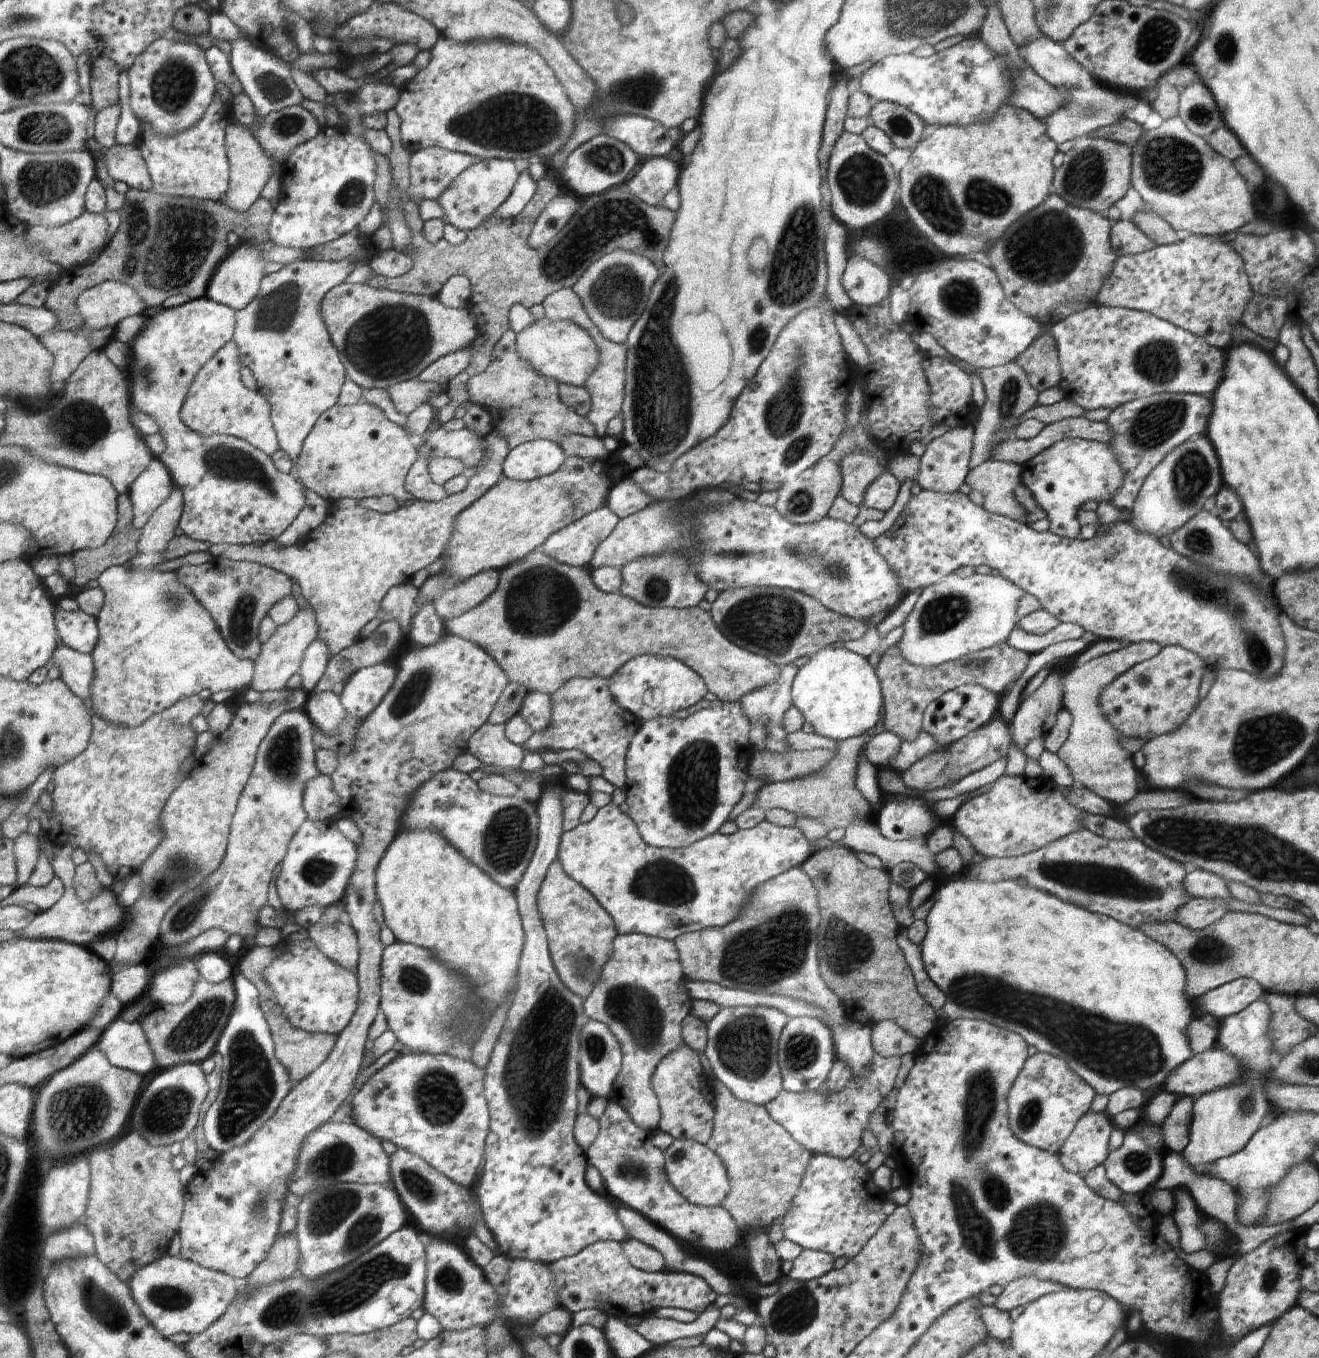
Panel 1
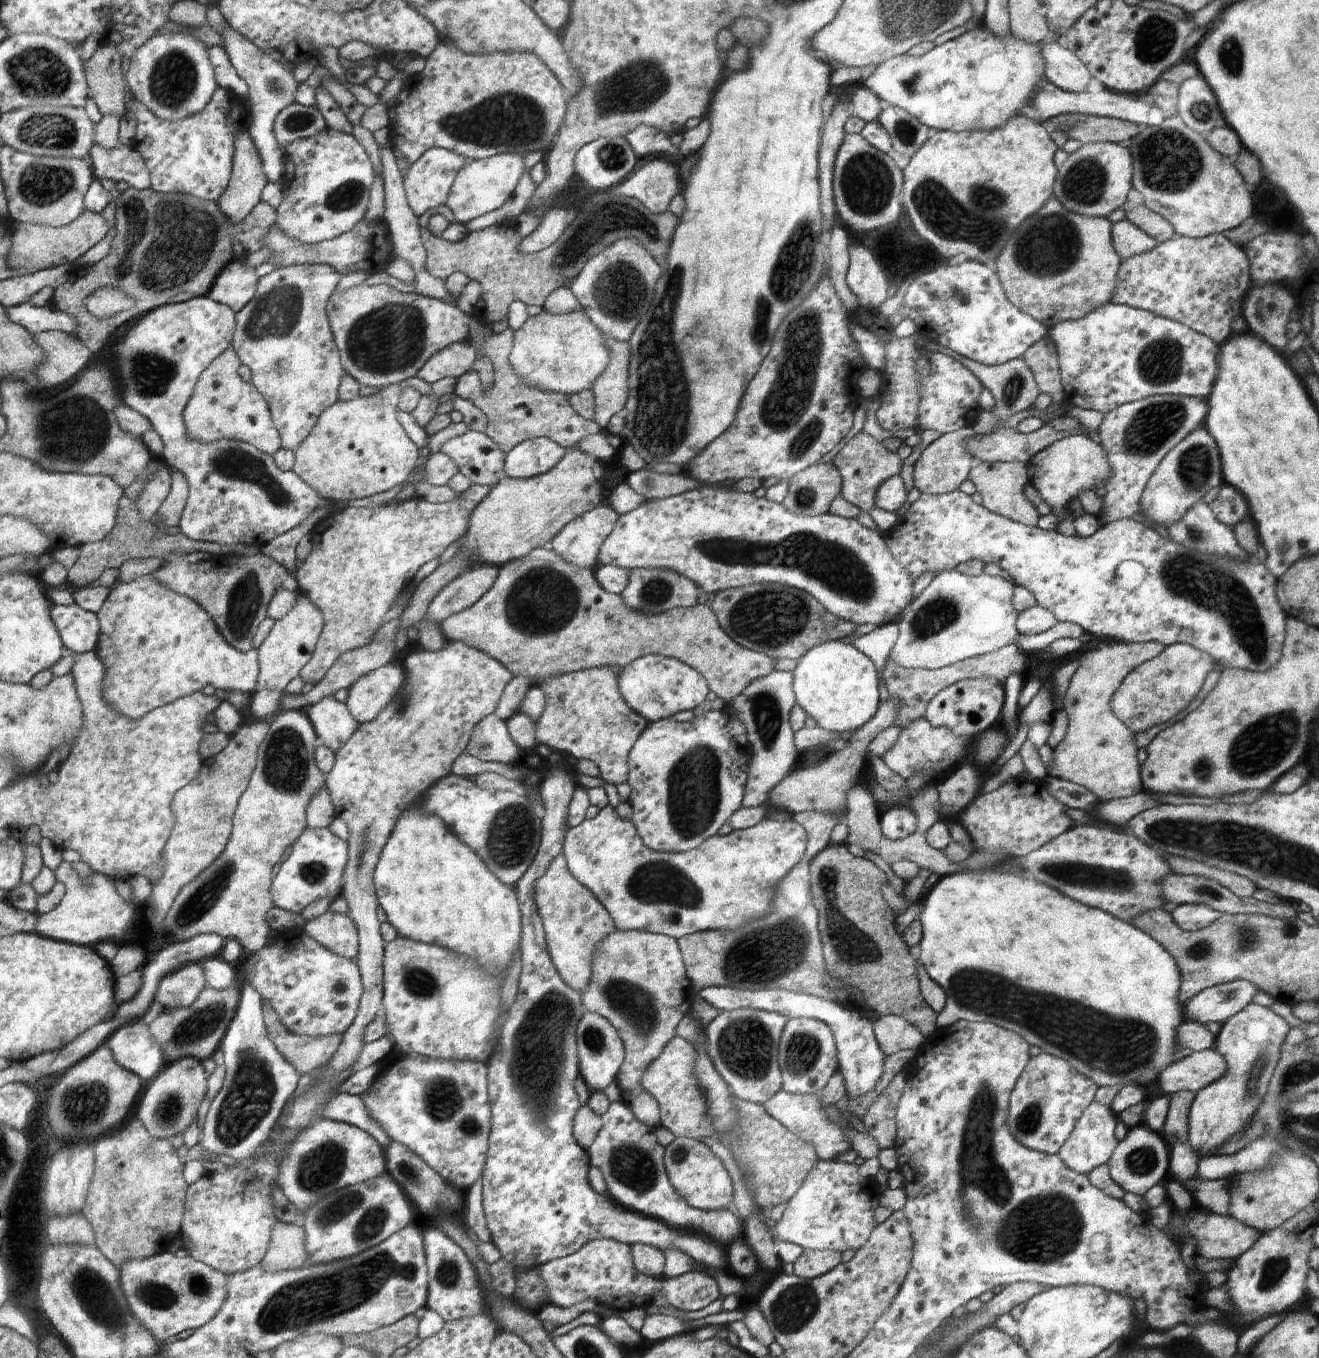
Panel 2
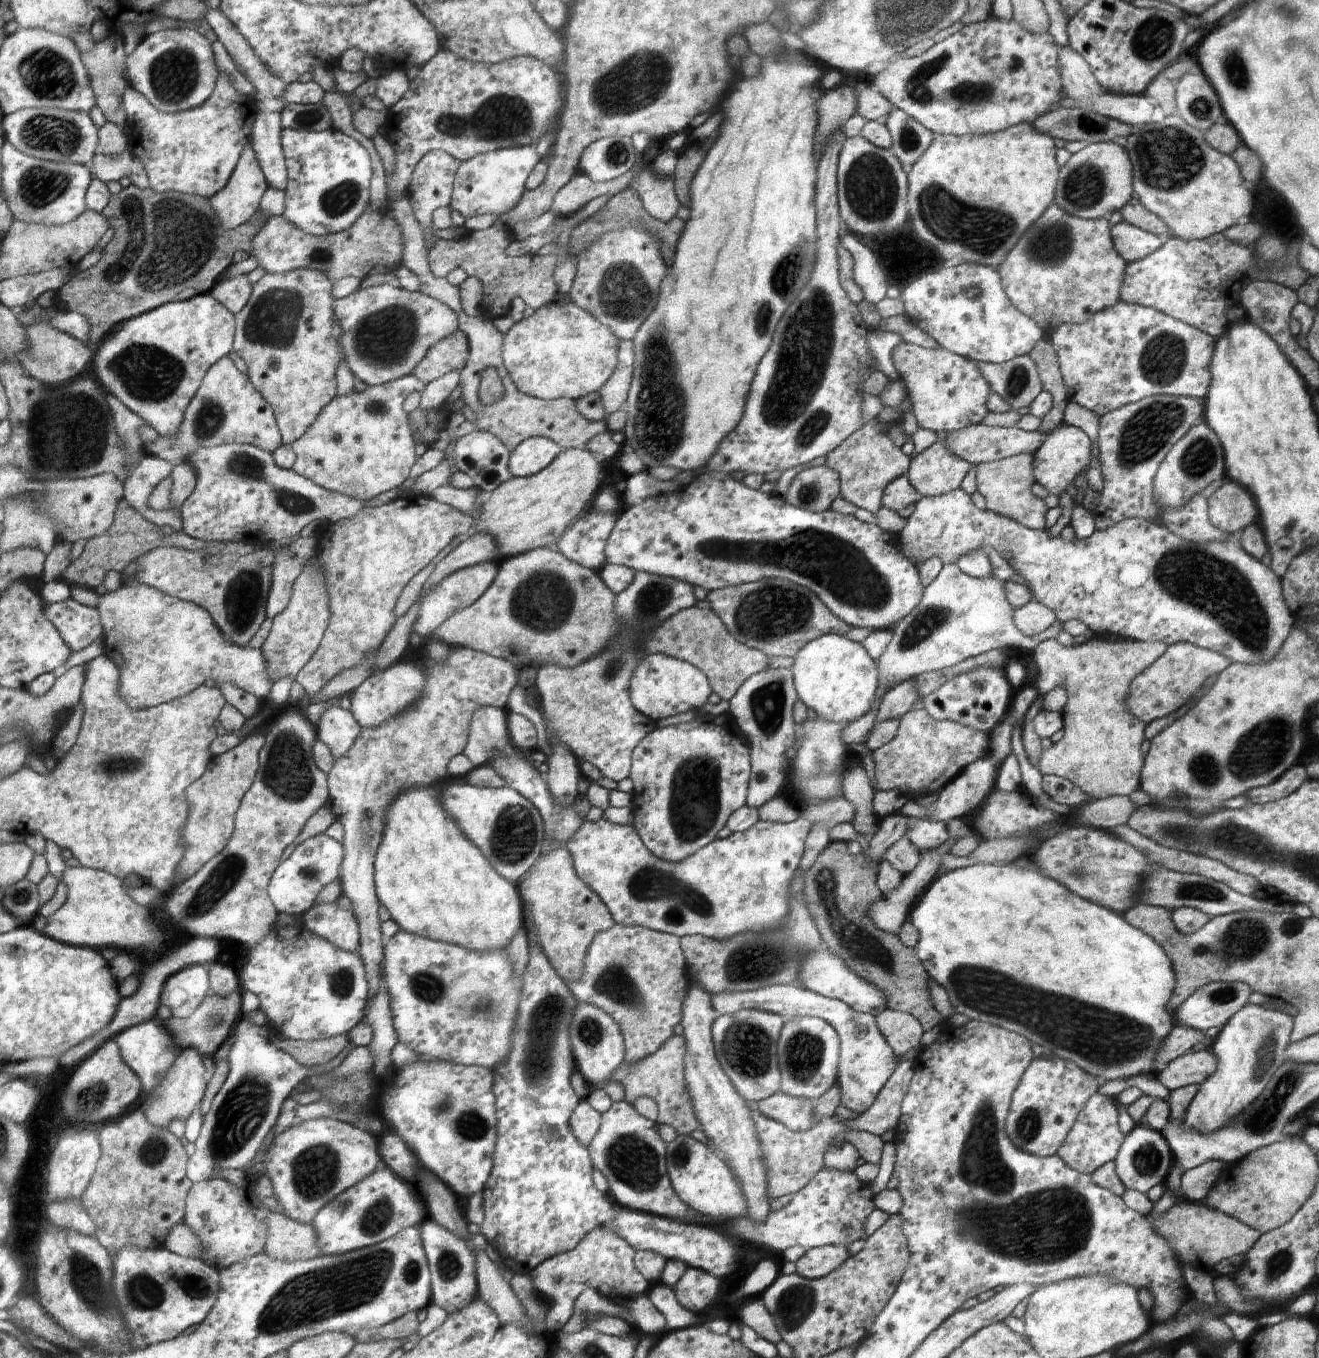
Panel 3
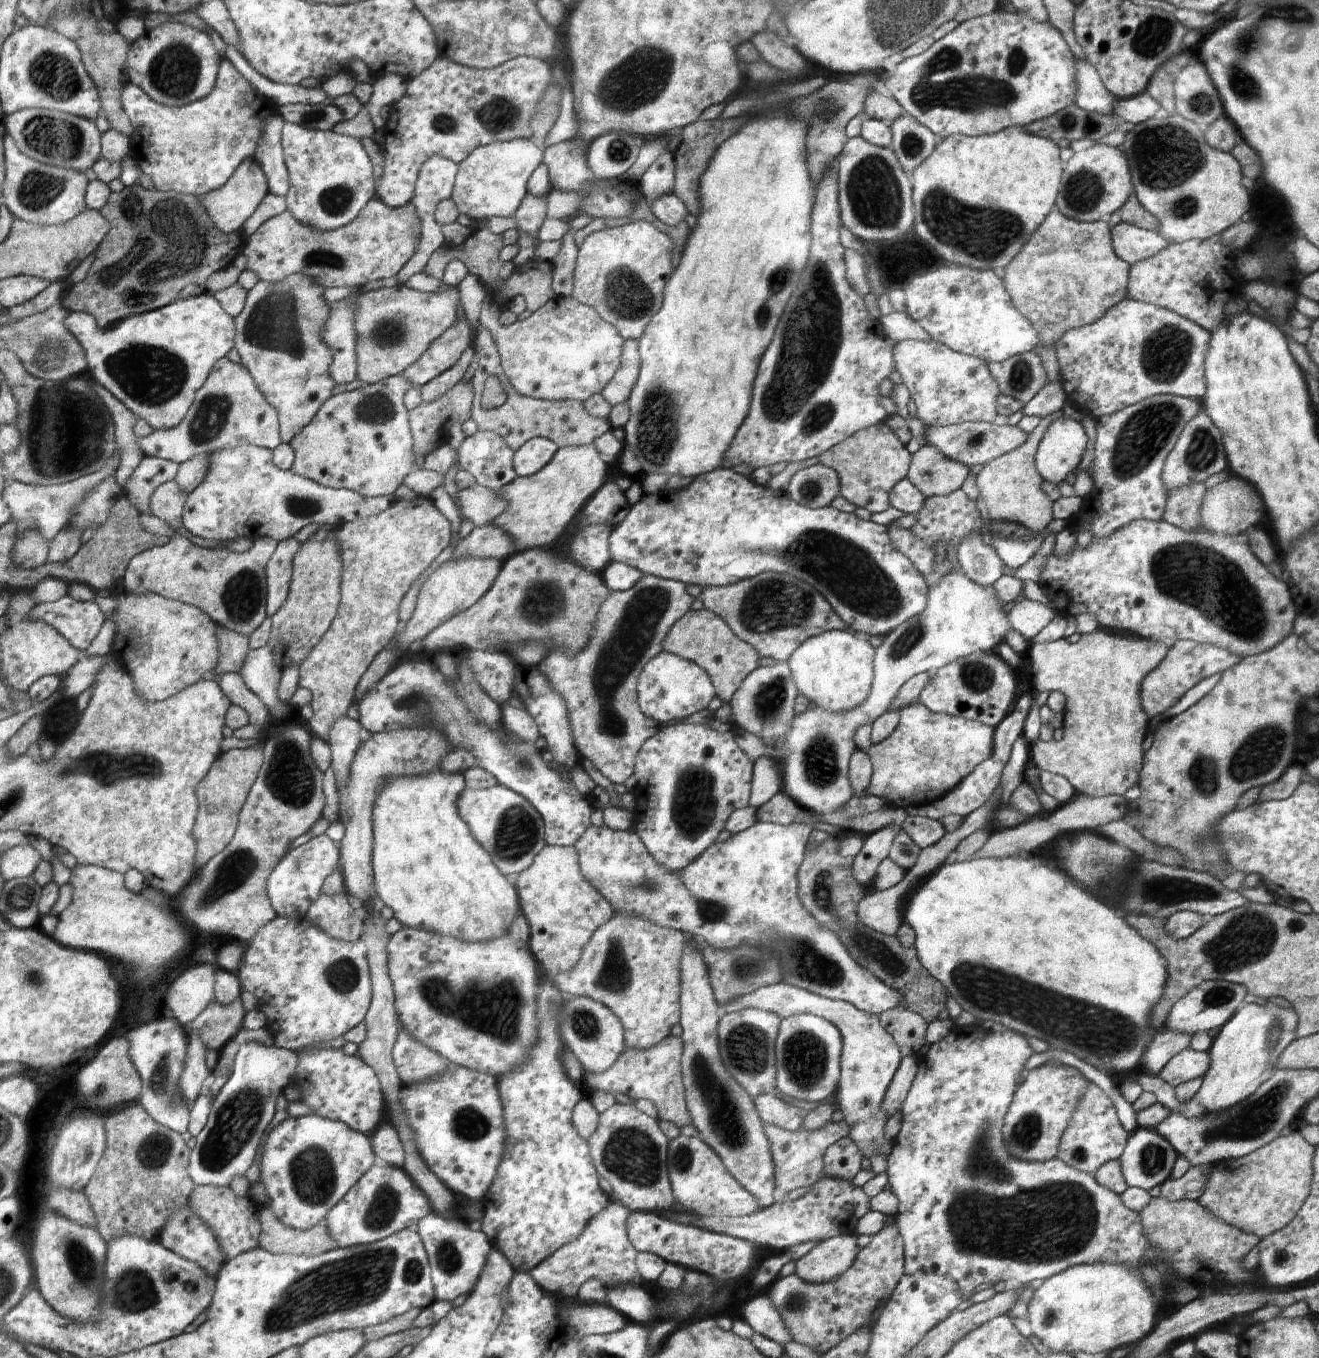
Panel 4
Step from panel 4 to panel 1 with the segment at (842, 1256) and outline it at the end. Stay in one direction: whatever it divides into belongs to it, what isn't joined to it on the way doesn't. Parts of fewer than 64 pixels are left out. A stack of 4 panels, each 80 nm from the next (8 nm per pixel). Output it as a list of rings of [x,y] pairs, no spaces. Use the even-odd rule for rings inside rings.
[[[802,1249],[793,1260],[793,1266],[786,1278],[794,1281],[812,1281],[829,1273],[834,1268],[835,1256],[812,1249]]]

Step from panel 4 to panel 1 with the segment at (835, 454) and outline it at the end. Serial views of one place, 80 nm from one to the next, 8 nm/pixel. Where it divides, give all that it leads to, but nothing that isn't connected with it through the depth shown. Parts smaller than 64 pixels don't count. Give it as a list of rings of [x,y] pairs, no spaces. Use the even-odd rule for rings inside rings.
[[[855,452],[845,456],[840,467],[844,475],[844,485],[840,494],[860,508],[864,506],[868,488],[886,472],[886,466],[882,467],[876,458],[872,458],[866,452]]]

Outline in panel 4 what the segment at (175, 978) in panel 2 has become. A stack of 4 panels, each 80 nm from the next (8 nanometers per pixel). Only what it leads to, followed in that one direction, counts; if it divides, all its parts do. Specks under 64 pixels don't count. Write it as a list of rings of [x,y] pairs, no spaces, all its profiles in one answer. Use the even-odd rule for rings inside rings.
[[[190,964],[178,978],[169,983],[162,1000],[183,1025],[193,1021],[214,1000],[217,968],[209,964]]]

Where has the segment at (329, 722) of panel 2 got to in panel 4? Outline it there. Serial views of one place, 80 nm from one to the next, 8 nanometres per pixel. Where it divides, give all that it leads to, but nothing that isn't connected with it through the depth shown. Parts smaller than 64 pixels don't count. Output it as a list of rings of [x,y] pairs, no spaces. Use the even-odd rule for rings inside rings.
[[[346,717],[337,718],[330,727],[327,743],[332,750],[332,770],[339,790],[343,789],[350,762],[360,742],[361,724],[358,720]]]

